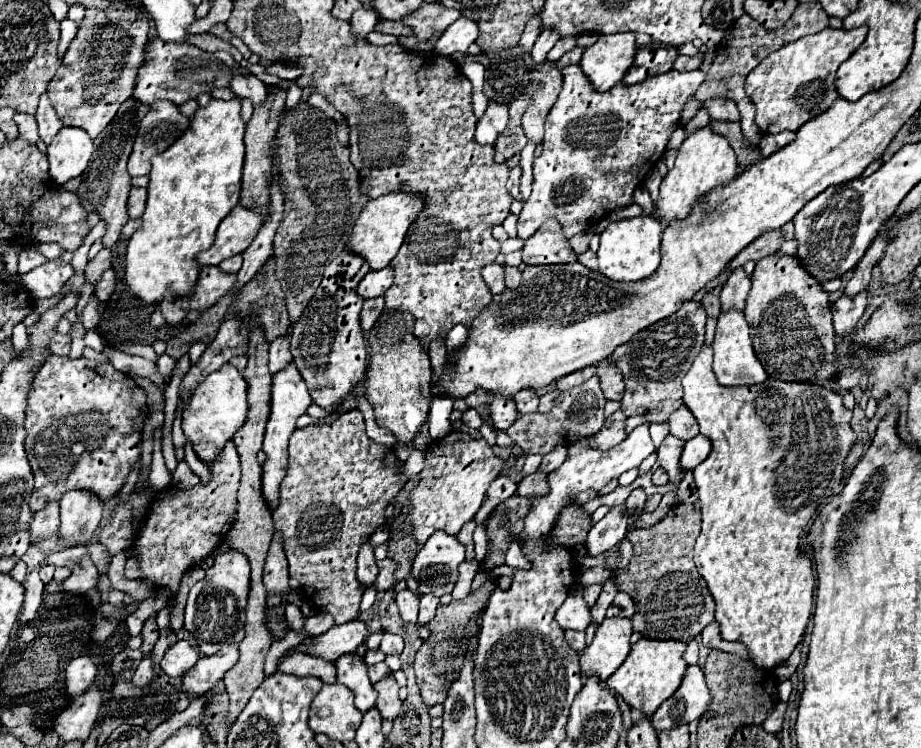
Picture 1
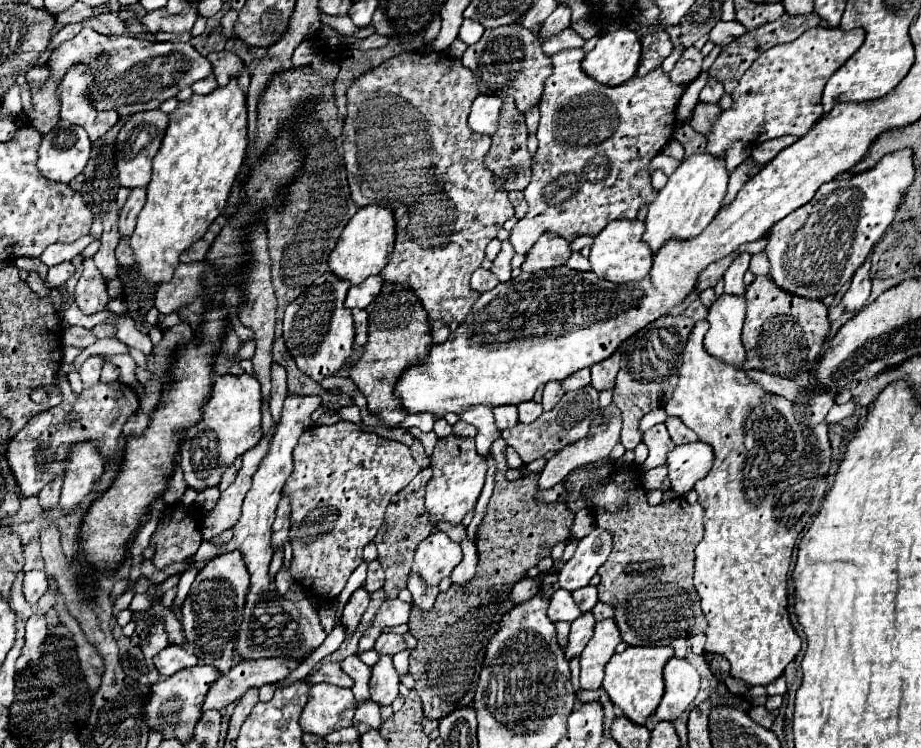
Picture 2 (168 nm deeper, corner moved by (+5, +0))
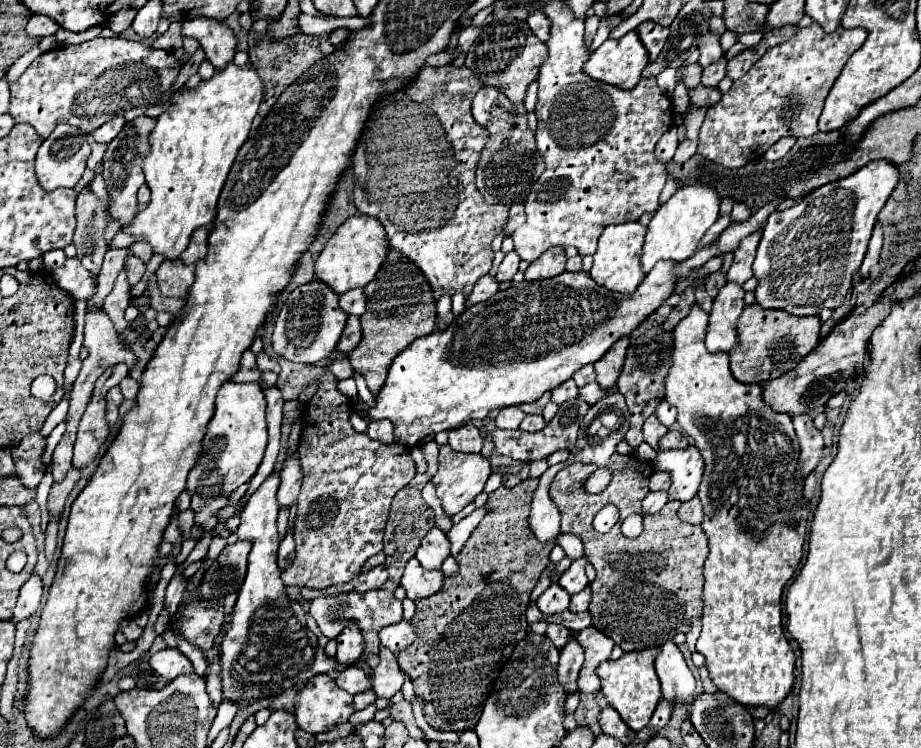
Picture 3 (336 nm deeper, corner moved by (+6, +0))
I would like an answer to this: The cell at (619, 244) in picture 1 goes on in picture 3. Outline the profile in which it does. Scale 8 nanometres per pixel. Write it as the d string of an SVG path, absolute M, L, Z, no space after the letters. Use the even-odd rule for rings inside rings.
M627 221L621 225L609 225L601 237L597 251L593 253L593 269L589 275L603 287L619 293L633 293L637 285L643 281L645 273L641 267L641 247L643 247L643 237L645 237L645 227L639 221Z

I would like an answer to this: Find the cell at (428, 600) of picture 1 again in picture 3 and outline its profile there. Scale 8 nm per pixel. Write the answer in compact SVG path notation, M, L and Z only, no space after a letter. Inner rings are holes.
M409 559L403 579L401 579L401 587L407 591L407 599L415 601L415 599L423 599L423 597L431 597L435 595L441 587L443 587L443 571L427 571L423 569L417 559Z

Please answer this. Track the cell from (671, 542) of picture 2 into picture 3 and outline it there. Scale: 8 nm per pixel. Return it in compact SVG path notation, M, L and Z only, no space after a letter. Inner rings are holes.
M615 453L613 459L609 459L607 469L611 471L611 481L609 485L593 495L585 491L585 481L587 477L595 471L593 465L569 465L563 467L549 489L551 501L559 507L561 511L561 533L579 533L583 543L585 543L585 553L589 555L591 565L597 571L595 581L589 585L593 591L591 597L591 607L589 611L593 613L593 625L605 635L609 635L623 651L637 651L637 649L647 649L647 647L661 647L663 643L671 641L677 633L687 633L691 629L691 623L701 617L703 613L703 603L701 603L701 587L703 587L703 561L707 559L707 539L705 531L701 525L691 525L683 523L677 517L677 509L681 507L681 501L667 501L667 507L653 515L643 515L643 533L635 539L629 539L621 533L621 523L629 515L641 515L641 501L649 491L649 475L653 475L653 465L647 461L637 459L635 455L619 455ZM607 503L613 503L621 517L615 523L615 527L609 533L597 533L593 529L593 517L595 513L605 507Z

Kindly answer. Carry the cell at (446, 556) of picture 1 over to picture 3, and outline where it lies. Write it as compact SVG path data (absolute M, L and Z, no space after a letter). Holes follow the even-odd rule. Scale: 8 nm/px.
M433 527L421 541L421 547L417 549L417 561L425 569L441 569L441 563L451 555L451 543L439 527Z

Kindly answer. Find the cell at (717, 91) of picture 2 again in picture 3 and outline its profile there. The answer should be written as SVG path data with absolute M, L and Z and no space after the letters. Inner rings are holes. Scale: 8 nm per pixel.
M721 57L717 63L709 65L709 67L703 71L703 81L701 81L701 83L703 83L705 87L717 87L719 81L725 77L725 63L727 63L727 59Z

